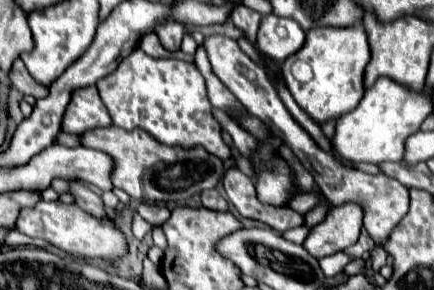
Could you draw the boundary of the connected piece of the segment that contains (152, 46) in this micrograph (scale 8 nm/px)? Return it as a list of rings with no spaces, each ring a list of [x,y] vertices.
[[[146,32],[142,38],[140,38],[140,48],[150,54],[152,57],[166,57],[166,58],[177,58],[187,62],[194,62],[194,56],[185,54],[184,52],[168,52],[162,48],[162,44],[158,44],[158,38],[154,32]]]

